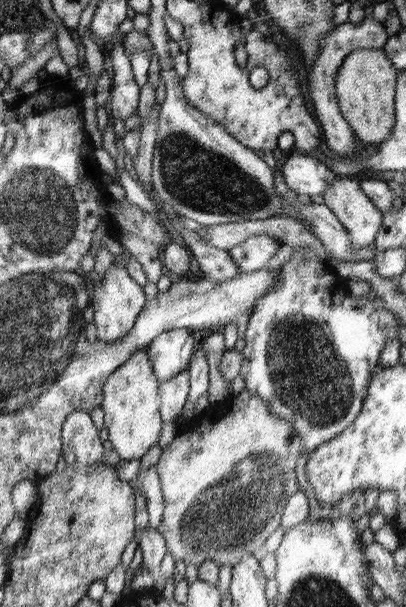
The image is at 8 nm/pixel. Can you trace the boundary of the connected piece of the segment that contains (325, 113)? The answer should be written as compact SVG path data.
M367 17L361 24L346 21L337 25L331 31L327 31L323 35L321 46L318 46L318 54L307 73L307 96L311 102L312 112L321 125L321 133L323 133L323 143L327 144L329 151L333 151L335 155L341 157L351 157L358 153L355 146L354 129L350 123L346 121L346 117L342 114L341 106L338 102L337 86L335 86L335 77L338 70L341 69L343 62L355 50L364 50L365 48L383 49L389 38L385 25L378 22L378 19Z

